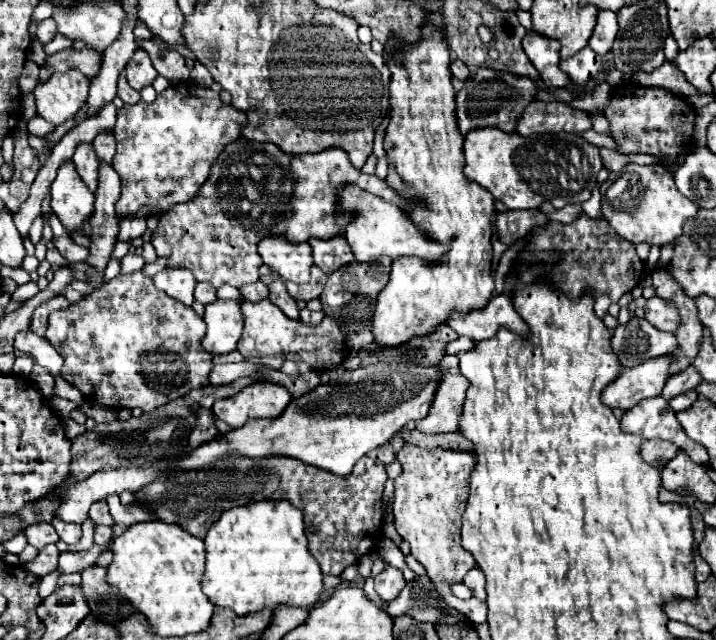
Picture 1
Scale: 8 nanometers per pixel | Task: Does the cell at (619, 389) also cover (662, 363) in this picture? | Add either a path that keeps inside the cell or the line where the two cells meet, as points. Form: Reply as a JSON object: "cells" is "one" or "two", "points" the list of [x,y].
{"cells":"one","points":[[636,372]]}

